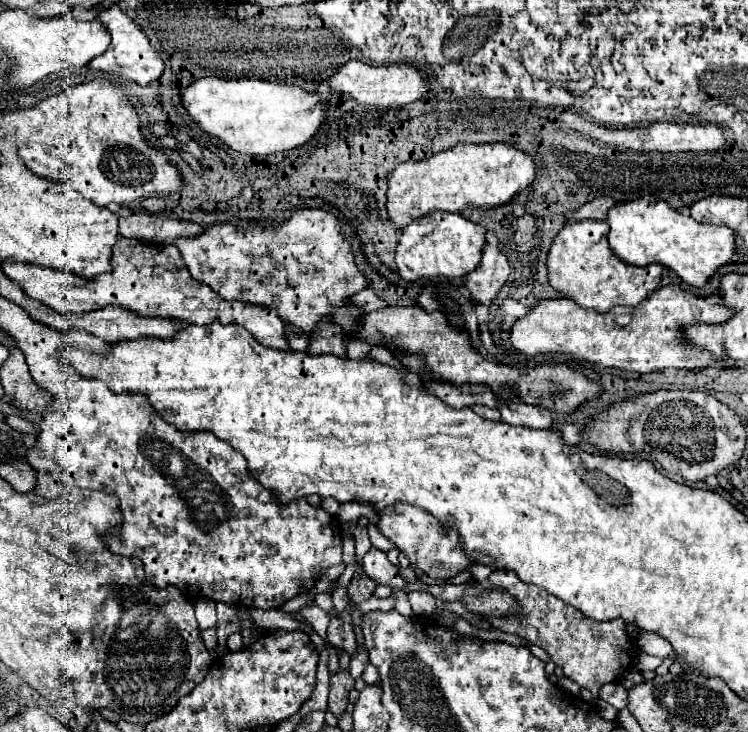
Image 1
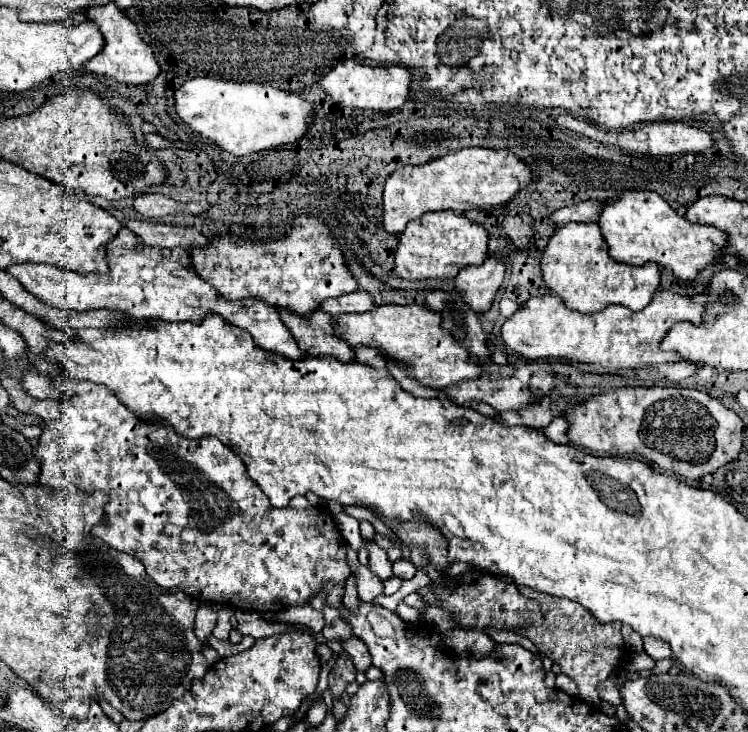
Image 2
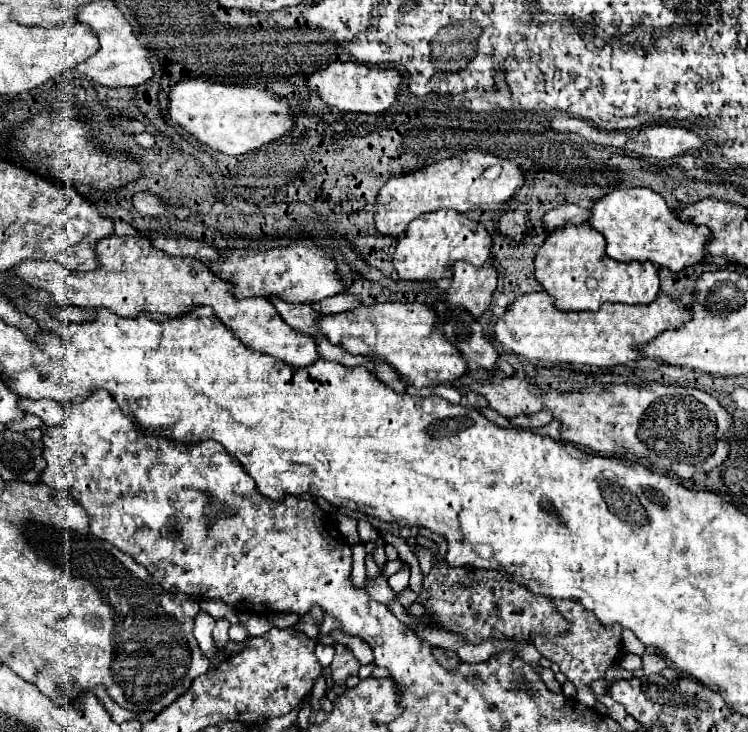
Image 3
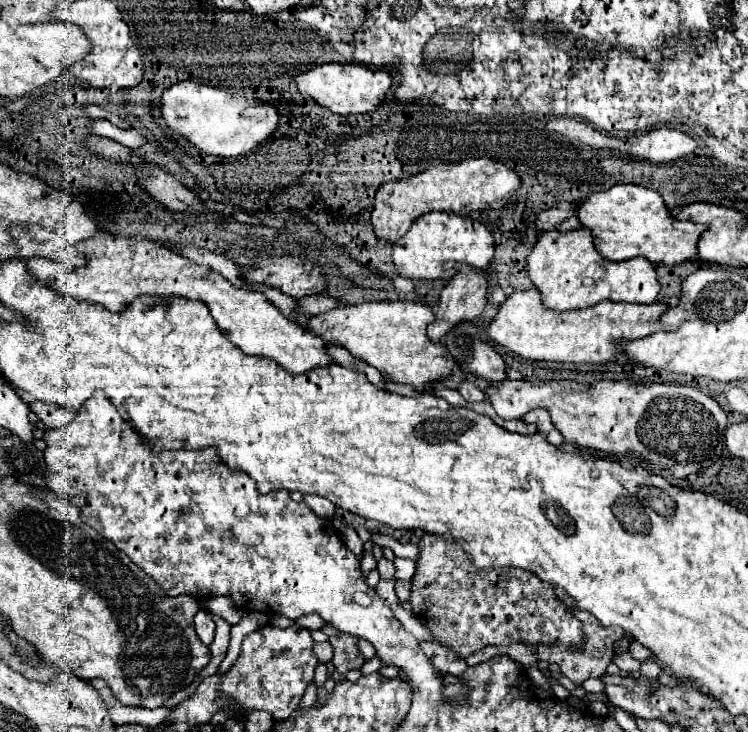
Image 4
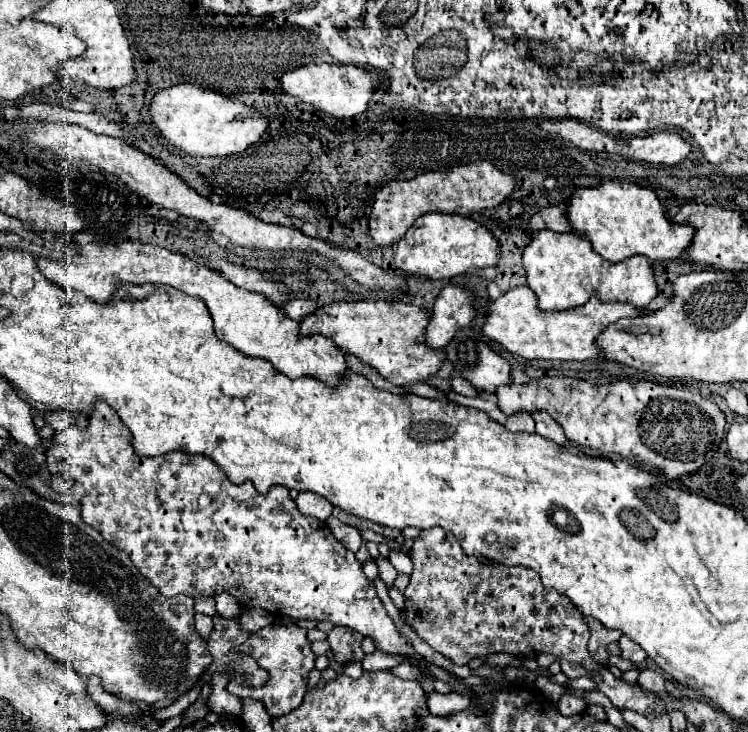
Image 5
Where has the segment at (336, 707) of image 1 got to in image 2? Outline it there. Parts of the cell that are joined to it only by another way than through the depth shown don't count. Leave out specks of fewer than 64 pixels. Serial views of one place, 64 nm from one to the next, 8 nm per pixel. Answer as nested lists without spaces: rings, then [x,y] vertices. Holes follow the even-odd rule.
[[[340,654],[334,668],[330,670],[330,690],[334,696],[340,696],[346,690],[348,682],[354,682],[356,668],[348,654]]]

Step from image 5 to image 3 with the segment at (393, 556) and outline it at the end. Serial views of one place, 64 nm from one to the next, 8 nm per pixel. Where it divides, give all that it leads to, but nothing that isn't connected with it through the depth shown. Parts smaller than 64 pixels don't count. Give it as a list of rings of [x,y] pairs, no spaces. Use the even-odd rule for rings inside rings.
[[[402,562],[402,564],[404,566],[400,568],[400,572],[396,572],[394,576],[388,578],[388,584],[392,586],[394,592],[400,592],[402,588],[406,588],[408,586],[408,580],[410,580],[410,566],[406,562]]]

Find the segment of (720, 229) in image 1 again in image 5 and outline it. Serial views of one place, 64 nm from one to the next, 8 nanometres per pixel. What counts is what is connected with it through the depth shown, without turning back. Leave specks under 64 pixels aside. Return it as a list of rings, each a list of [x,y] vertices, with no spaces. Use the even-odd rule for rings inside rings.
[[[626,180],[578,188],[566,202],[564,216],[570,224],[570,232],[586,236],[592,242],[594,252],[598,252],[608,262],[620,262],[634,254],[642,254],[652,262],[676,260],[682,258],[682,252],[692,240],[692,228],[684,224],[672,224],[664,216],[664,208],[650,188],[642,188]]]

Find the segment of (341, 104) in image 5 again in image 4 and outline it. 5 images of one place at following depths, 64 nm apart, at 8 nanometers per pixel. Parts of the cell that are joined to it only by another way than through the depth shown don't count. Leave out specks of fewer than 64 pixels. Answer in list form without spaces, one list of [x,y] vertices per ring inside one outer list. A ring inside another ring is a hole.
[[[328,62],[328,64],[312,66],[308,72],[294,76],[292,82],[296,84],[298,92],[310,96],[322,108],[328,108],[340,116],[348,116],[348,114],[372,112],[384,100],[388,88],[392,84],[392,78],[384,70],[370,70],[360,64]]]

